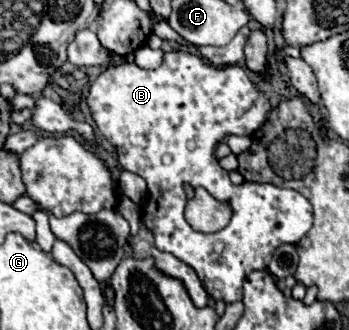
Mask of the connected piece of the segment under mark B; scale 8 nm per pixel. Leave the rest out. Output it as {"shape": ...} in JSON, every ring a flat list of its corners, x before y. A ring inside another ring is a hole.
{"shape":[[172,50,166,52,162,66,156,70,144,70,128,62,106,68,92,82,86,104,100,134,110,144,116,146,120,166,128,172,136,172,146,180,148,196,146,202,140,206,140,210,142,224,154,234,154,246,158,250,174,254,190,268,194,268,194,272,202,280,204,290,212,300,216,302,222,300,226,304,242,300,242,284,246,276,254,270,266,270,268,260,272,260,272,254,278,246,286,242,296,244,312,228,312,206,300,192,280,188,274,184,256,184,256,182,244,182,236,186,230,182,228,172,218,164,214,156,214,148,224,136,254,134,270,112,268,98,254,88,254,84,240,66,214,68,212,64,204,62,204,58,198,54,190,54,186,50],[184,182,190,182,194,188,202,186,216,200,226,202,232,208,232,218,228,226,224,226,220,232,214,234,194,232,192,226,184,220,186,206,186,194,182,188],[216,240,224,242,222,254,214,252]]}

